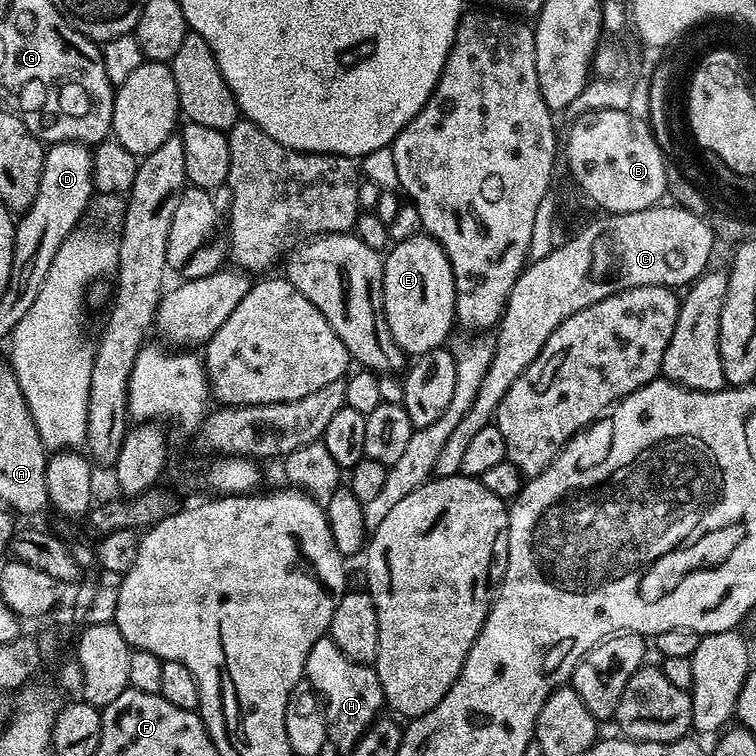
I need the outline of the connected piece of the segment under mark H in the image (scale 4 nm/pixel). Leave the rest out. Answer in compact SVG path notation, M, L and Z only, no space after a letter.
M330 638L314 642L310 646L310 654L306 654L306 666L304 667L304 679L310 681L312 689L322 701L324 709L324 721L328 731L328 744L336 747L344 754L351 753L352 747L364 737L364 732L381 715L380 708L385 707L384 691L378 682L378 674L375 667L366 664L355 664Z

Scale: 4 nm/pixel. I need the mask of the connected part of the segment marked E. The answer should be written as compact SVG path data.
M417 234L393 243L383 262L384 317L396 344L412 358L441 347L456 320L456 287L446 250L433 236Z

